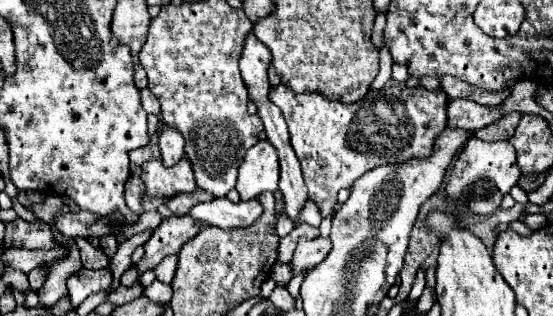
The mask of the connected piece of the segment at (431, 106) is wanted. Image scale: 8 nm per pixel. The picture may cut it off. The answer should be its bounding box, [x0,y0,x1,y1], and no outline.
[270,86,446,218]

